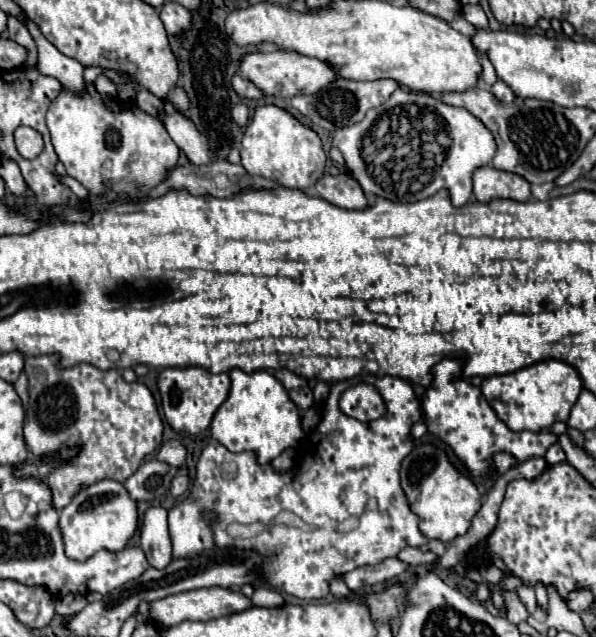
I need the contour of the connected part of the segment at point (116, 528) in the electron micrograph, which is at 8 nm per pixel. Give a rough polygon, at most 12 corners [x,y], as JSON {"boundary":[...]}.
{"boundary":[[104,479],[62,509],[66,555],[118,553],[138,531],[138,505]]}

